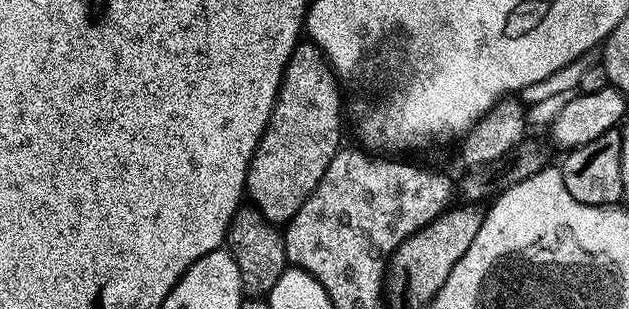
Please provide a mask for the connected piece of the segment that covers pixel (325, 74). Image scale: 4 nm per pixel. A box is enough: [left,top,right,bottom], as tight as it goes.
[245,43,342,227]

